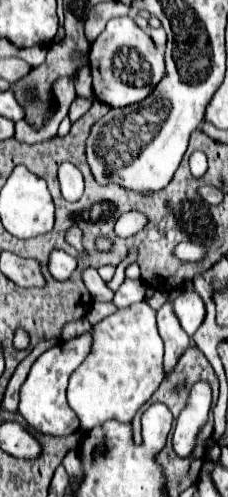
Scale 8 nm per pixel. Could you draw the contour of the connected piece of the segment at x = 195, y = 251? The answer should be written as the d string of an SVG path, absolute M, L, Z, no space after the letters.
M180 242L174 248L174 256L180 262L202 262L206 258L206 246L196 242Z

